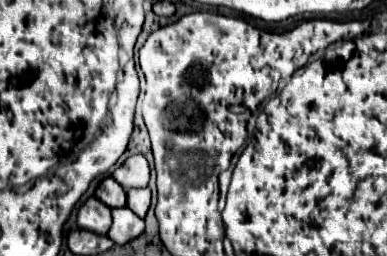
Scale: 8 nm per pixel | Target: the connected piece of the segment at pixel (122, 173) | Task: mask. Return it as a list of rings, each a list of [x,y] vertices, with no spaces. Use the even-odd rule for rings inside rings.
[[[132,155],[132,157],[128,157],[128,159],[112,173],[112,177],[124,187],[124,191],[148,187],[148,181],[150,181],[148,161],[144,159],[144,155]]]

